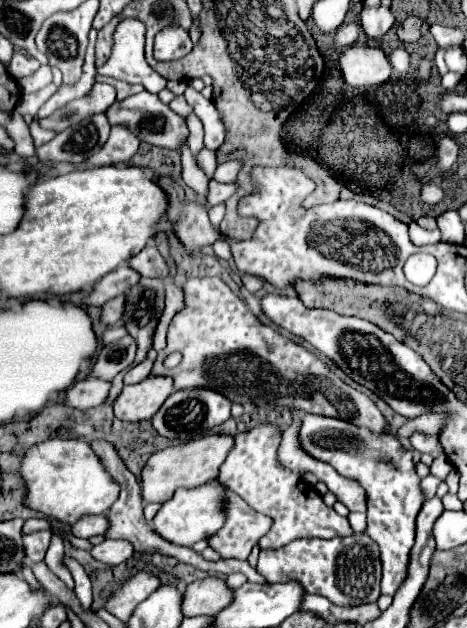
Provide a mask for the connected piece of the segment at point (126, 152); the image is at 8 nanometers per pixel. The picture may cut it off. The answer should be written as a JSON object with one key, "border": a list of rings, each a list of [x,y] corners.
{"border":[[[118,124],[118,126],[112,126],[110,138],[102,146],[102,150],[86,162],[88,162],[88,166],[122,164],[122,162],[128,162],[136,154],[138,146],[140,146],[138,136],[134,132],[128,132],[128,128],[124,128],[124,124]]]}

